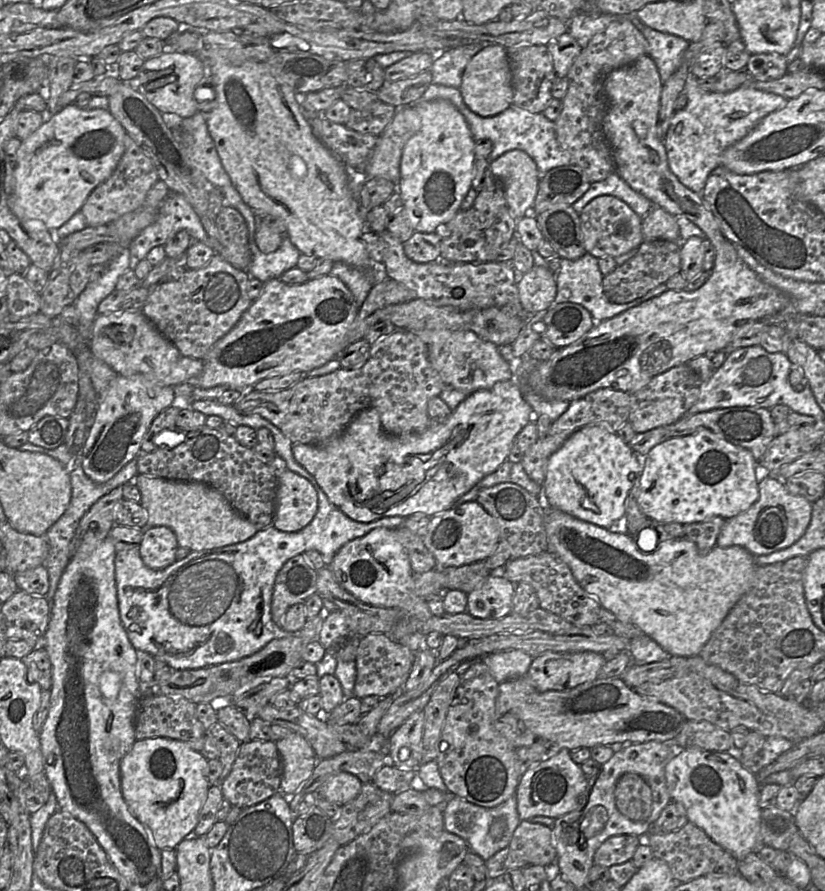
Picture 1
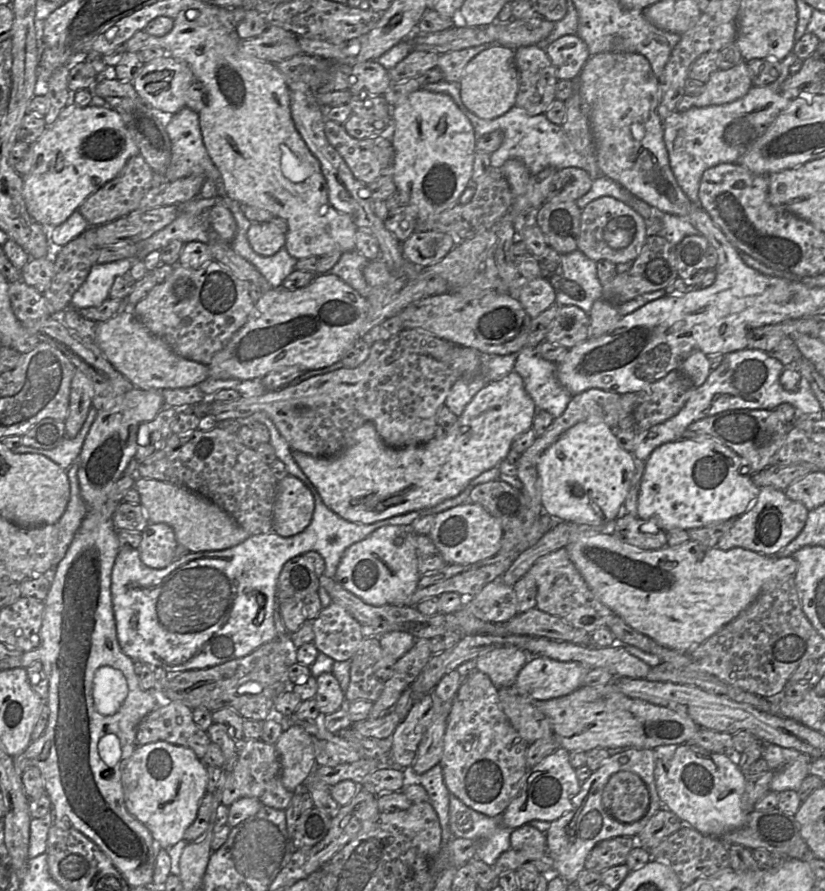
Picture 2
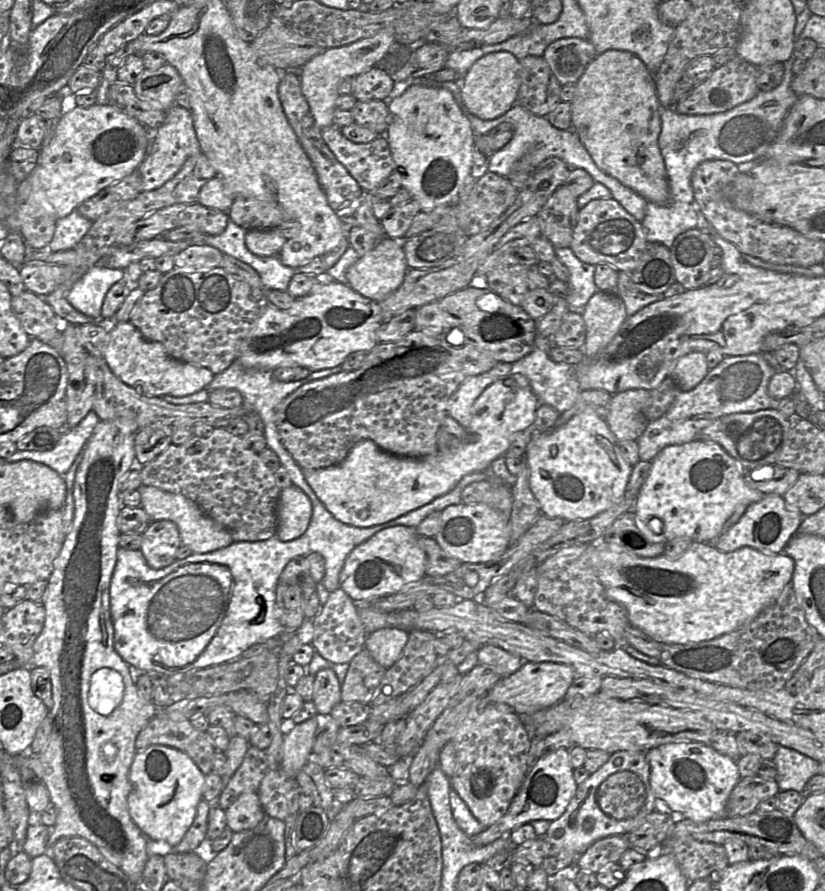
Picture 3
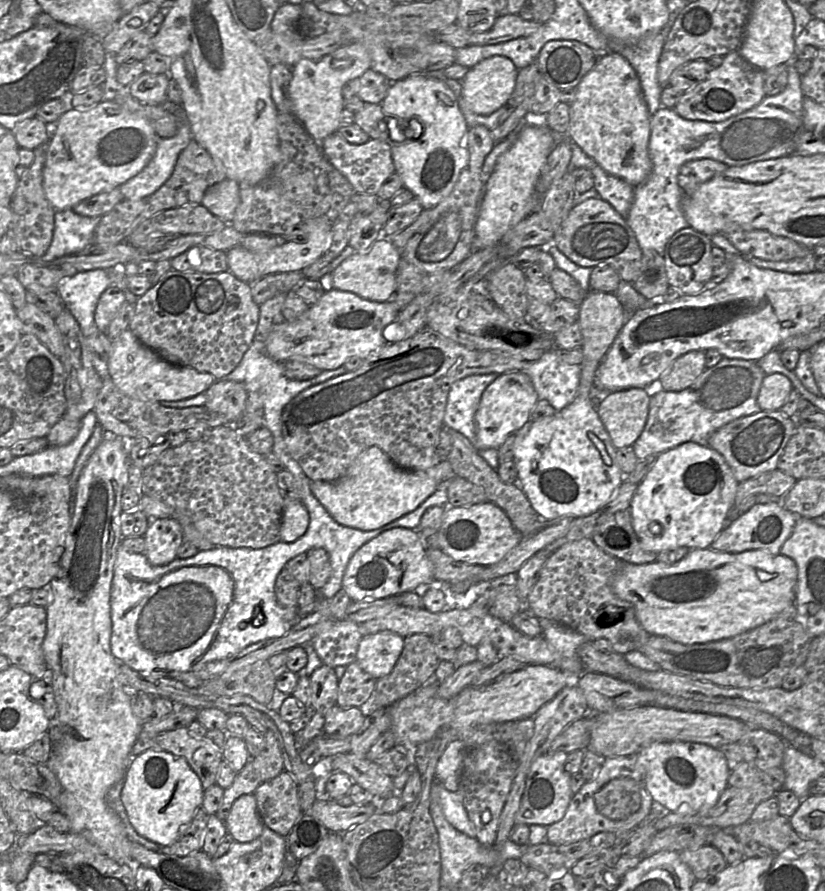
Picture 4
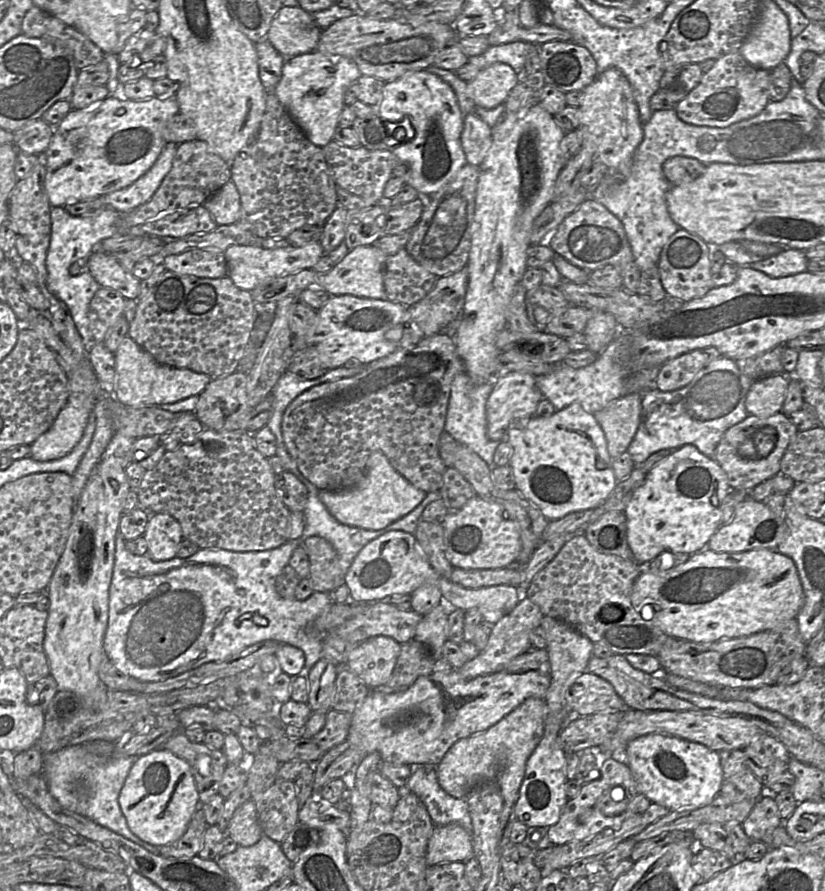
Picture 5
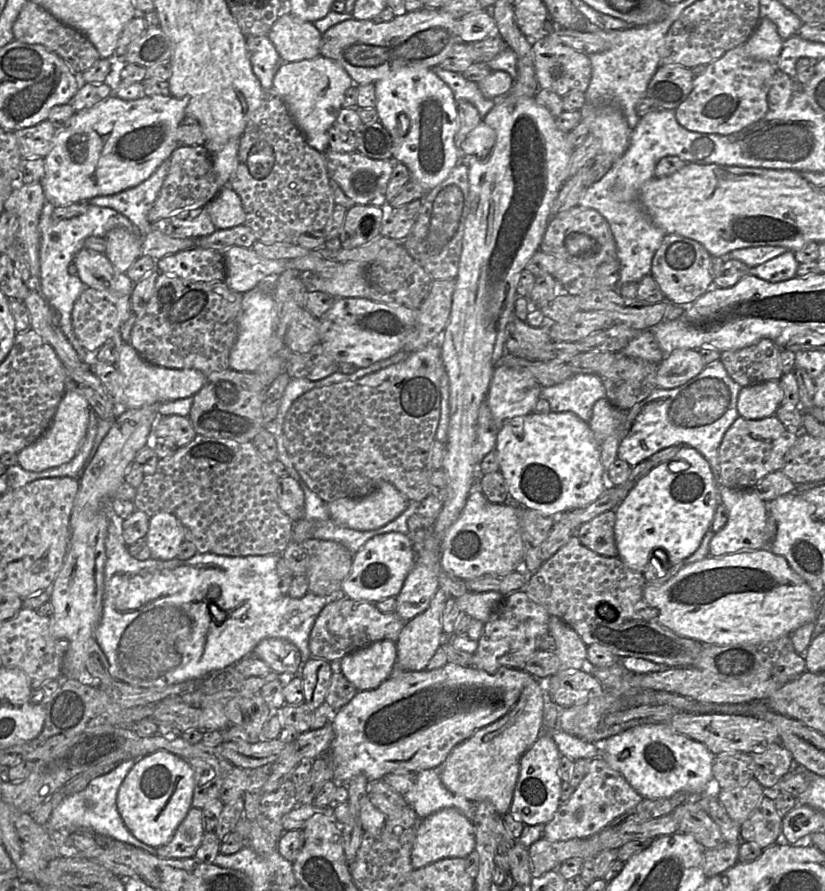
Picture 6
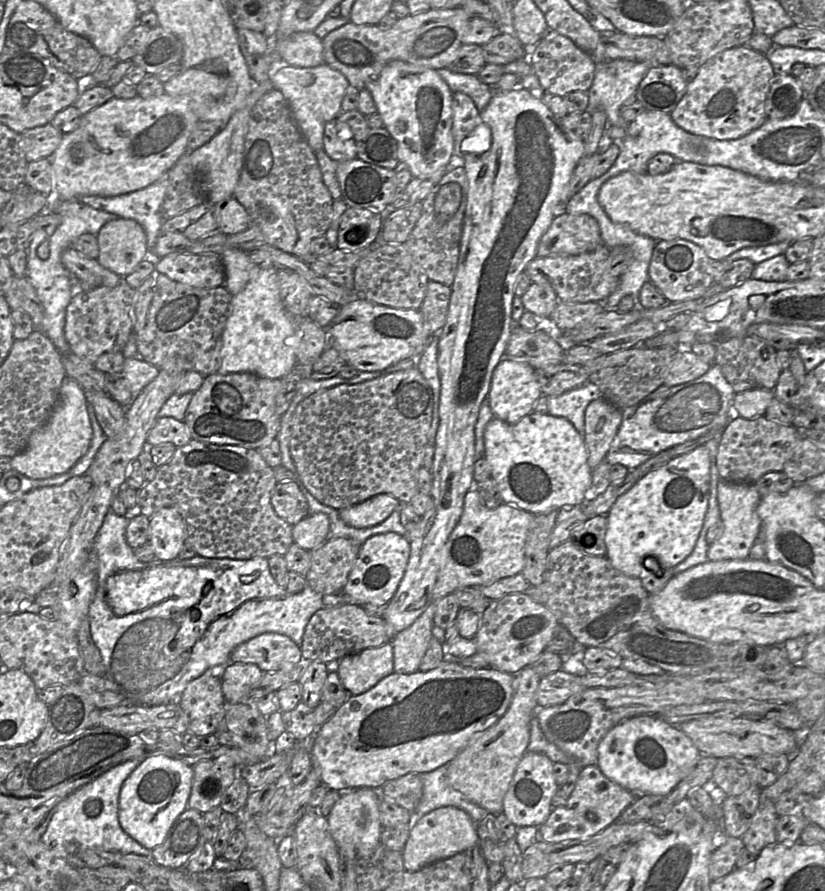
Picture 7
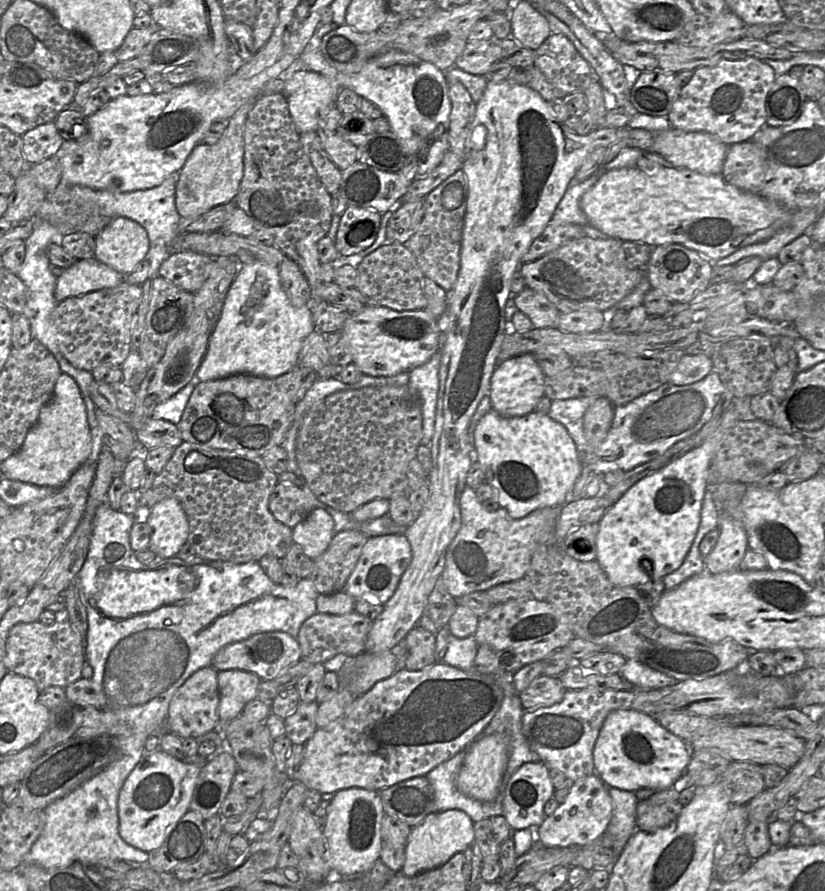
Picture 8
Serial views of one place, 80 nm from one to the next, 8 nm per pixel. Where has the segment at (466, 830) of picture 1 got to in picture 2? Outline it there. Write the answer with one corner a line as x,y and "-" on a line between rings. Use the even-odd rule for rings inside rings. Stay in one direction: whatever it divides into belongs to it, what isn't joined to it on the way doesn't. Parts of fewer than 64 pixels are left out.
450,794
449,826
455,837
479,840
478,859
493,866
500,855
511,848
513,829
501,822
501,815
490,817
480,813

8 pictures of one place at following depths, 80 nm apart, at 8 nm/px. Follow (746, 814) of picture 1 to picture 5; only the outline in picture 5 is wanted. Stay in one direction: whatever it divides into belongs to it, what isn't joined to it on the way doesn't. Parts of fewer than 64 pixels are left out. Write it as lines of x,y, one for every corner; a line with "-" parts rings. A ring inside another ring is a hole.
650,734
629,742
625,753
637,791
651,803
661,805
670,812
708,805
720,795
724,777
719,752
702,744
667,735

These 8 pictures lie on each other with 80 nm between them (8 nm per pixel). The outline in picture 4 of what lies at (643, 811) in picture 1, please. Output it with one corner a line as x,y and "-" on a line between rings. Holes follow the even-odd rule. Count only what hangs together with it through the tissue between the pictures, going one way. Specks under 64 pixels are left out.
632,778
612,779
596,792
595,805
611,820
625,819
641,807
640,787

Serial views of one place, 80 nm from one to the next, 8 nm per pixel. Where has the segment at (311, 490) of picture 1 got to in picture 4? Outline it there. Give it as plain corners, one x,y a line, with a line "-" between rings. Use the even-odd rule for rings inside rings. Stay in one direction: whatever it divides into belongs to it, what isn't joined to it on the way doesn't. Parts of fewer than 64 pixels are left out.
285,499
280,539
291,543
307,531
310,522
309,512
299,499

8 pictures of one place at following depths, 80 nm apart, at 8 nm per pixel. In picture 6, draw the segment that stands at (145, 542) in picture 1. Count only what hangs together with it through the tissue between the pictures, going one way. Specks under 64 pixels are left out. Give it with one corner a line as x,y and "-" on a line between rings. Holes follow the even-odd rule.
158,512
153,515
144,538
151,551
151,558
166,561
178,556
184,539
183,525
170,512

